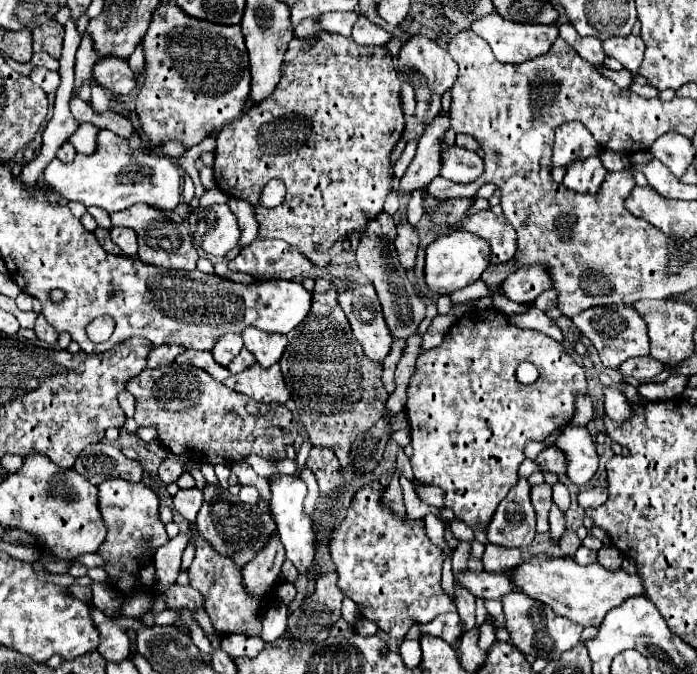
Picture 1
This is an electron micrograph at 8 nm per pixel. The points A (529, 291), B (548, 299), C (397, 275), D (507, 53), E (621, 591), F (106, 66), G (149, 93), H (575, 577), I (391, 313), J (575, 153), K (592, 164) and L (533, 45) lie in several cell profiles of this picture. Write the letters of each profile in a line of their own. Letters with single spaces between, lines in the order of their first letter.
A
B
C I
D L
E H
F
G
J
K

